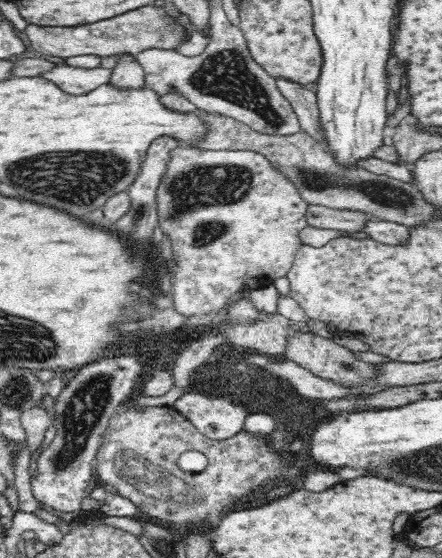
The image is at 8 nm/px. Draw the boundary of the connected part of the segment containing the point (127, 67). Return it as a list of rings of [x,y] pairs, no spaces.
[[[118,53],[116,57],[117,64],[112,69],[108,83],[111,83],[111,86],[115,86],[121,90],[142,90],[145,88],[145,71],[141,62],[137,60],[137,57],[131,56],[129,53]]]

